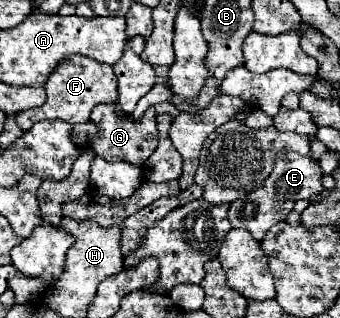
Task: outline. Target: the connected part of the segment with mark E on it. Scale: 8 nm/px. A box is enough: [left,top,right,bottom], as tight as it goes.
[229,151,324,241]

